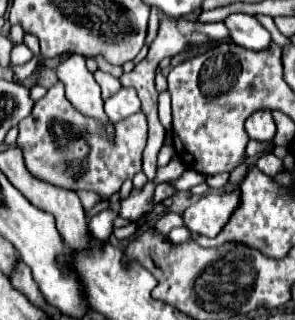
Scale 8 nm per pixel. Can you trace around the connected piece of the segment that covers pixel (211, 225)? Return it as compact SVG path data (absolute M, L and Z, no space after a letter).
M212 190L184 212L184 224L192 234L216 238L228 216L236 212L236 204L240 204L240 190Z

